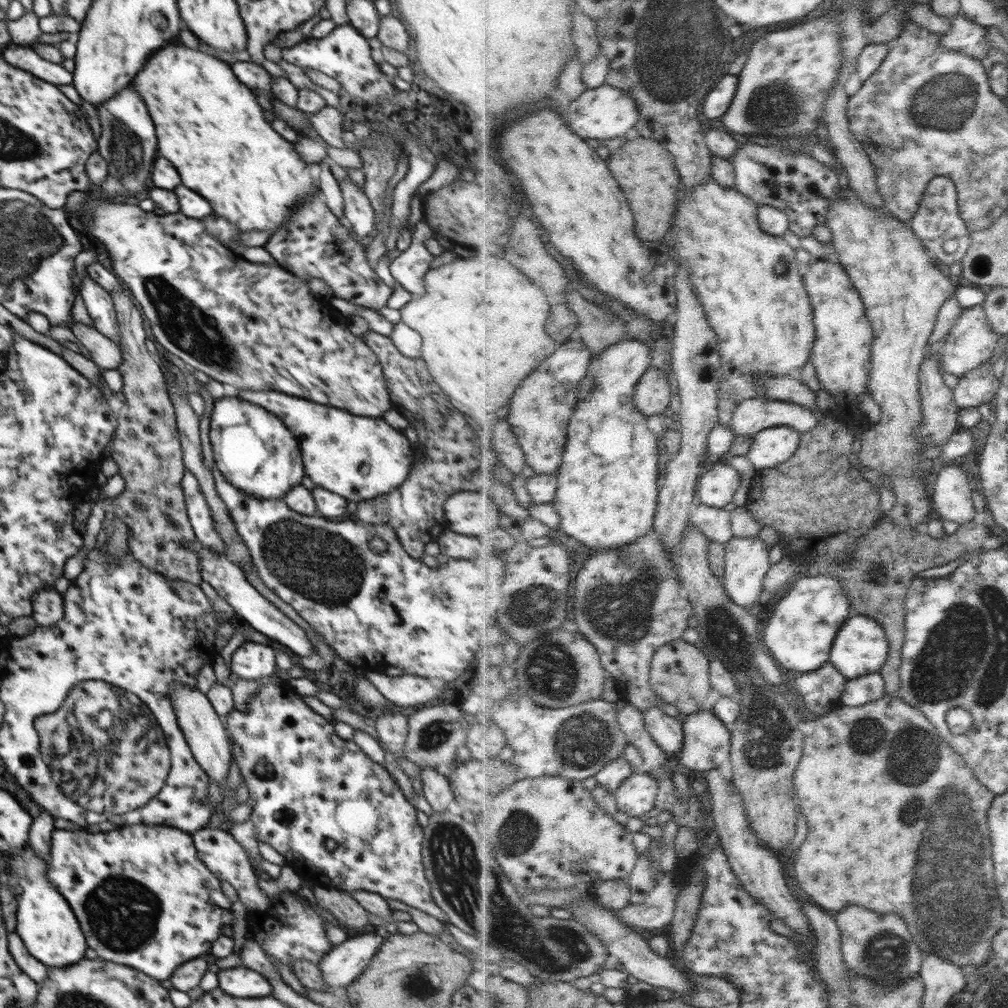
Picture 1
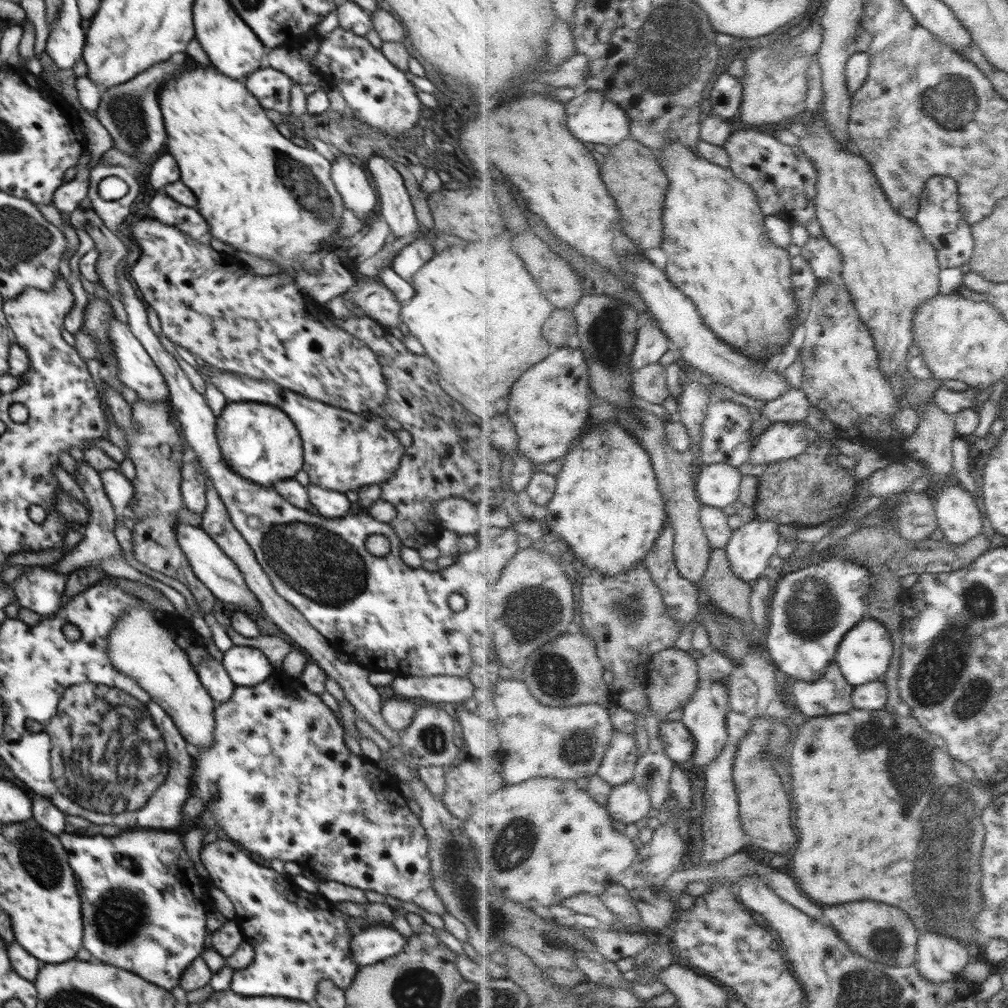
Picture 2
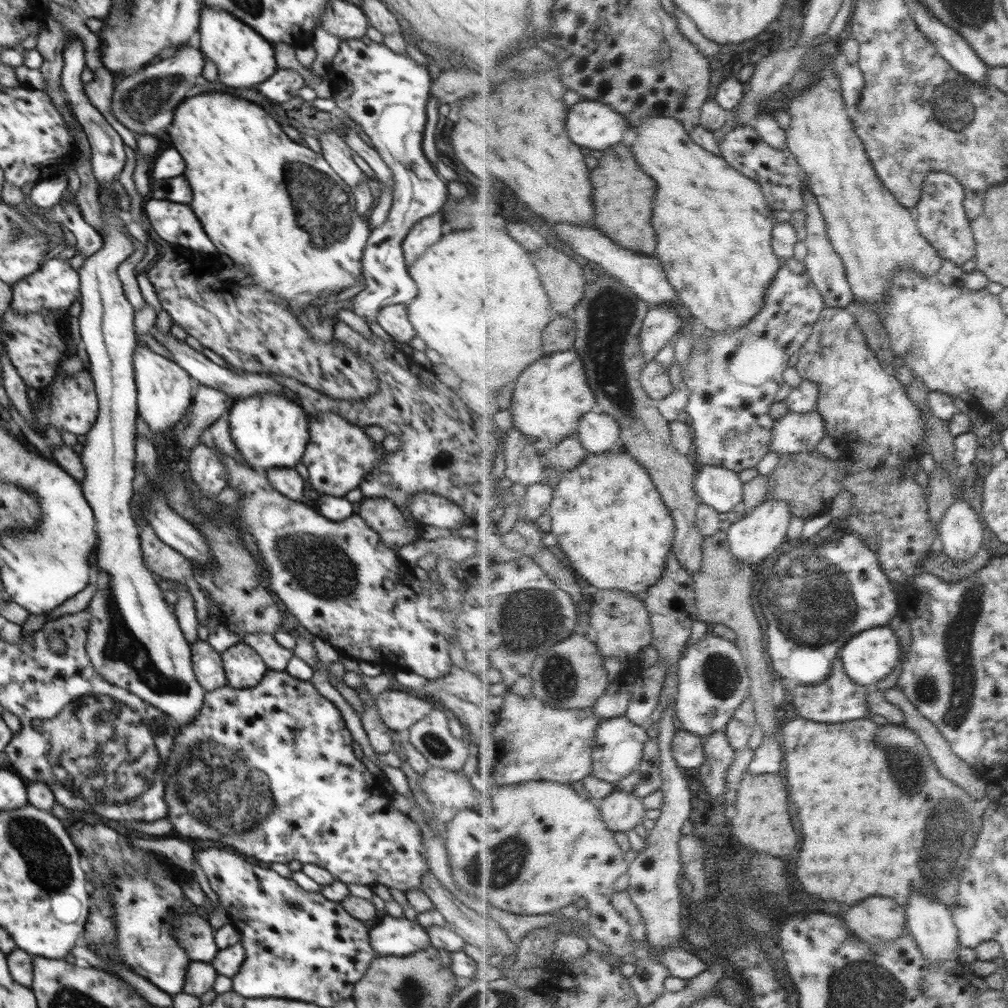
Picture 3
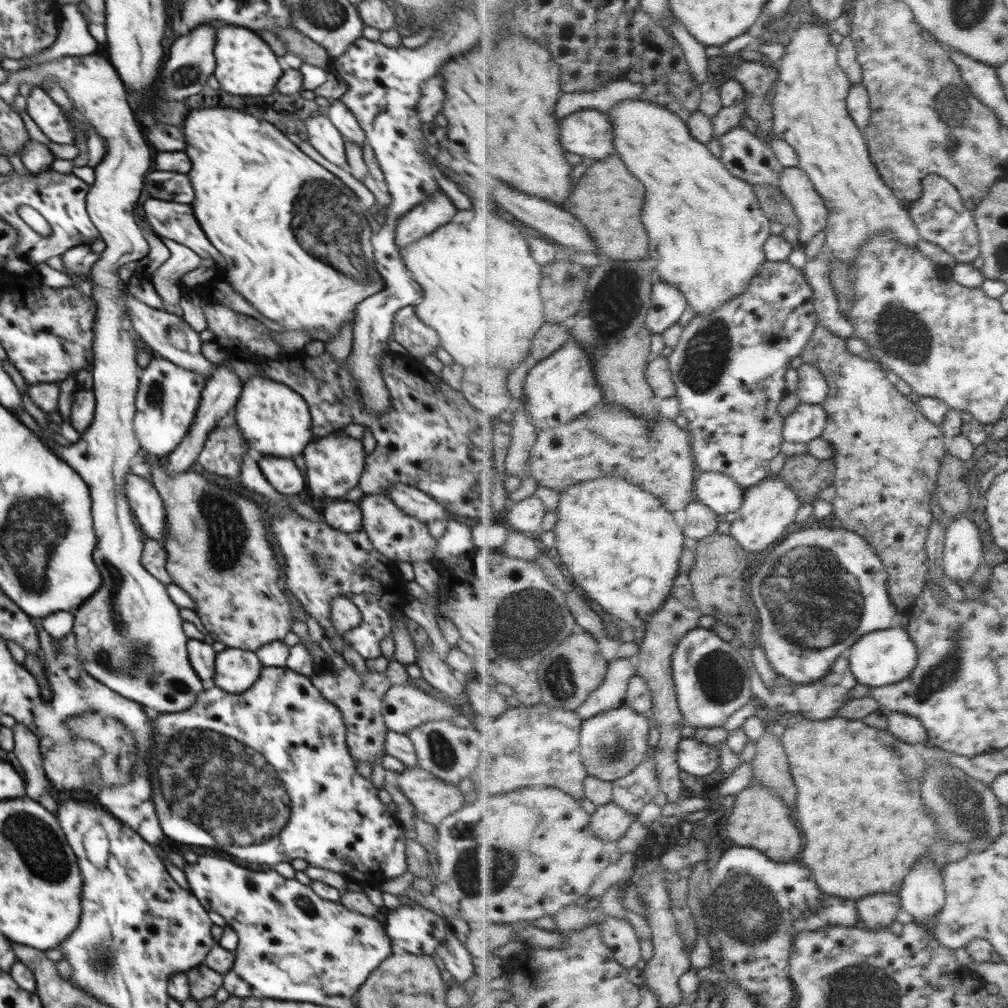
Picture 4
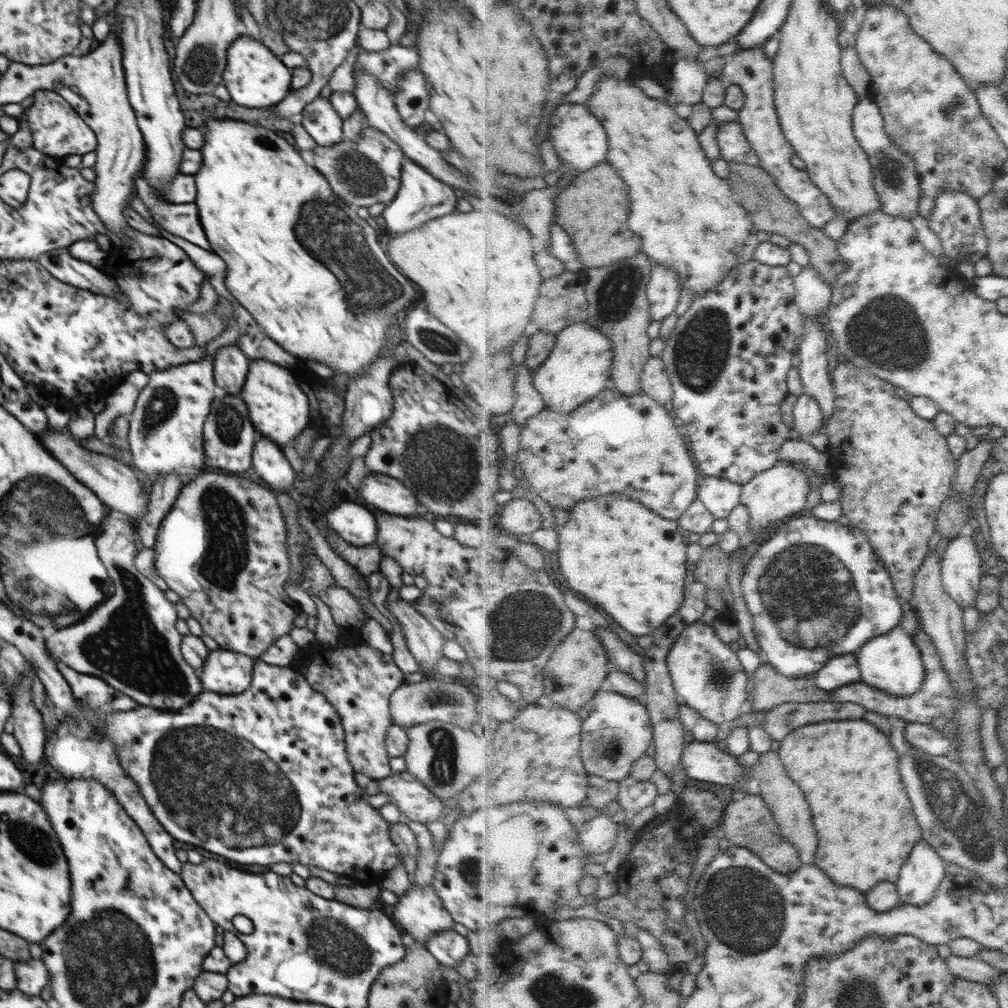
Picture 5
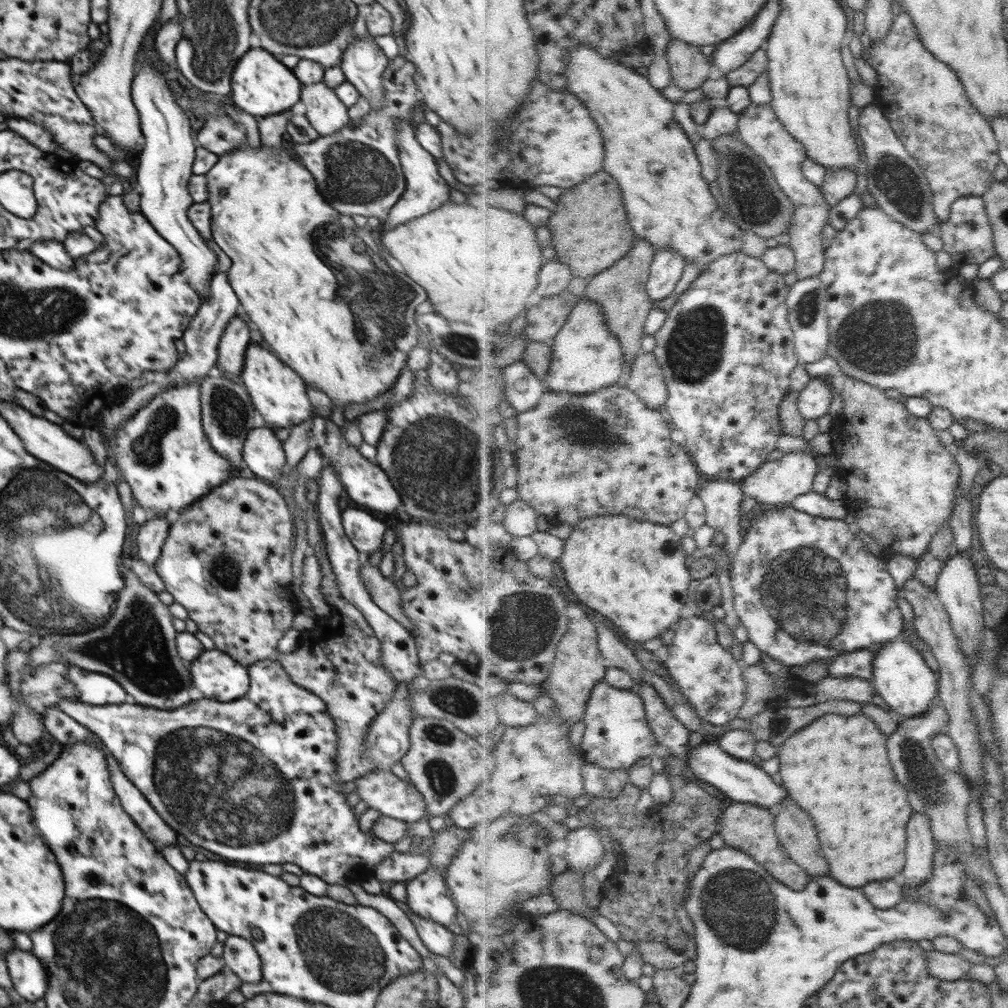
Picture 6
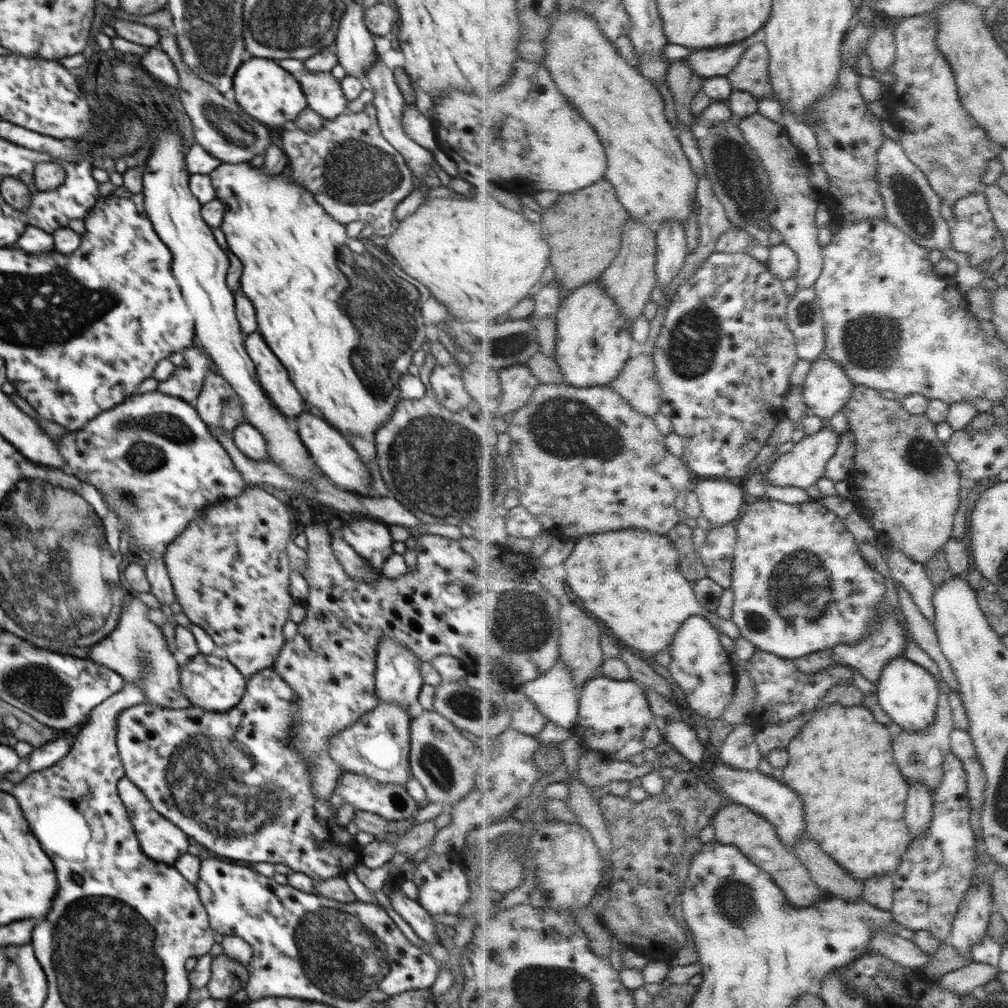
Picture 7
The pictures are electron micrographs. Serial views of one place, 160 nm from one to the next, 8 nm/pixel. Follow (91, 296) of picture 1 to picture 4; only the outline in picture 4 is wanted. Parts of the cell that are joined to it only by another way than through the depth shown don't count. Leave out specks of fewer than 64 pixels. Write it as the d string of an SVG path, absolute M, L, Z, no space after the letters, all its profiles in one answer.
M154 355L150 364L141 370L139 380L134 431L141 448L148 452L150 458L159 462L159 459L167 457L176 450L188 435L196 419L207 380L204 380L204 376L176 366L157 355Z

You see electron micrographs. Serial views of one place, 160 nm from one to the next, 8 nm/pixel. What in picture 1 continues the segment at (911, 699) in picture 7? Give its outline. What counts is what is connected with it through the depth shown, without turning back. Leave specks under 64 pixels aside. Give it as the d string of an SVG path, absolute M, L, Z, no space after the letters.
M851 613L844 628L839 632L834 644L831 661L840 669L842 674L850 678L868 676L873 672L881 672L891 656L891 642L883 623L864 614Z

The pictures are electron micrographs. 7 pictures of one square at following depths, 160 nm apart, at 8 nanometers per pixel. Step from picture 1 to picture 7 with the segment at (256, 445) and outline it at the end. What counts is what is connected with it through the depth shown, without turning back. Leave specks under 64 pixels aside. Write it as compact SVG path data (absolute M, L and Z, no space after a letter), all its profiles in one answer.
M256 330L245 337L244 344L248 356L254 362L258 382L272 406L276 406L288 420L305 412L306 403L302 395L292 384L286 368L272 353L264 337Z

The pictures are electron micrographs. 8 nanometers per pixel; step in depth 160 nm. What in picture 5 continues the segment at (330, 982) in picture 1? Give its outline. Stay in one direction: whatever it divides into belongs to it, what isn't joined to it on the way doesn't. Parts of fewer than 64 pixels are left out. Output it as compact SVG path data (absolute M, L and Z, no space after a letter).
M432 884L424 888L412 885L399 899L393 915L416 943L425 946L425 942L436 932L457 928L455 920L437 898Z

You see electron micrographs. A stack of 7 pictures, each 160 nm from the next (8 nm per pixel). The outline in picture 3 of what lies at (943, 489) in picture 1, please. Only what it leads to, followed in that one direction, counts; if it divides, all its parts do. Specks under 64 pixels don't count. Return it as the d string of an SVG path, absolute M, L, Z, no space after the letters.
M954 498L954 503L940 521L938 537L954 562L967 562L982 546L982 524L968 502Z

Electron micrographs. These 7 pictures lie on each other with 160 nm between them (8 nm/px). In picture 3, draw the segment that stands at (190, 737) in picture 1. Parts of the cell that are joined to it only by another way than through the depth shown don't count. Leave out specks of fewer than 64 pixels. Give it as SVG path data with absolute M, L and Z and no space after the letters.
M101 203L103 218L103 245L98 252L88 257L77 270L80 275L82 311L79 316L79 331L86 352L90 357L88 372L93 378L99 403L99 413L92 430L86 434L86 443L78 453L85 468L85 477L81 490L95 516L97 530L97 590L87 606L91 614L89 622L87 656L104 680L124 688L128 693L136 694L144 702L165 712L177 727L190 725L199 716L204 706L207 690L198 682L191 661L191 645L186 642L180 628L175 607L169 604L164 592L158 587L158 581L144 565L140 536L136 529L137 522L130 513L130 502L135 494L132 482L135 475L136 454L136 417L137 388L134 374L134 357L137 341L135 337L135 308L126 298L124 287L118 276L119 266L135 251L135 244L122 227L128 223L127 216L119 219L109 208Z

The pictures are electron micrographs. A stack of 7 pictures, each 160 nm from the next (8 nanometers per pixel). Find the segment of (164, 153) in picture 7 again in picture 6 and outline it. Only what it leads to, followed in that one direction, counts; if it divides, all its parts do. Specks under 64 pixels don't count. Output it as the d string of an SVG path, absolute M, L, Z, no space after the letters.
M148 57L138 62L140 65L135 71L131 86L131 97L139 112L142 134L145 138L144 145L138 151L135 160L138 168L134 174L134 182L141 190L140 211L156 232L179 252L181 272L199 294L201 302L205 302L211 297L211 280L217 276L214 268L218 264L218 258L206 245L207 240L201 237L198 229L188 218L188 209L193 203L188 183L193 175L195 133L190 129L190 119L174 100L172 89L166 83L166 79L148 62L150 62Z

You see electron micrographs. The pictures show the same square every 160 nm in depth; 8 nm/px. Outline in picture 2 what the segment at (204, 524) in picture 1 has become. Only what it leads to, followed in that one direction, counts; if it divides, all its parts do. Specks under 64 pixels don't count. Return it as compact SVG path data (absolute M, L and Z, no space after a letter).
M190 460L184 461L181 468L181 494L185 508L195 512L203 513L206 507L207 478Z

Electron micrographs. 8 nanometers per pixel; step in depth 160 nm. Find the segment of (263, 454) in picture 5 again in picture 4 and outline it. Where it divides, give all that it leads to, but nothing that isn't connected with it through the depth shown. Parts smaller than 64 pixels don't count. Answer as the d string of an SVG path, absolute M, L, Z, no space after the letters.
M255 455L262 474L279 494L298 494L307 482L302 475L303 471L294 465L293 459Z

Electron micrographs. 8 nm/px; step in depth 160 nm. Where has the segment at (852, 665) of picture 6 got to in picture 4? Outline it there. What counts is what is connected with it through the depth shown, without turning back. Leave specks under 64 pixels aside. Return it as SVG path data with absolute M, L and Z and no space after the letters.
M848 654L836 661L827 677L812 684L798 684L795 696L806 718L826 720L840 716L841 708L852 698L850 690L860 683Z

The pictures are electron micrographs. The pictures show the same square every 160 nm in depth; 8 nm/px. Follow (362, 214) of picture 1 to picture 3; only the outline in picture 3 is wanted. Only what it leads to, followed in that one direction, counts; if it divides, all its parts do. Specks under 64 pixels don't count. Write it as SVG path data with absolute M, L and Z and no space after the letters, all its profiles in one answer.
M334 131L323 132L319 138L324 160L334 169L334 172L354 190L363 180L362 169L353 160L351 148L345 140Z

